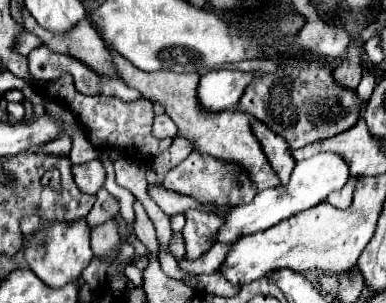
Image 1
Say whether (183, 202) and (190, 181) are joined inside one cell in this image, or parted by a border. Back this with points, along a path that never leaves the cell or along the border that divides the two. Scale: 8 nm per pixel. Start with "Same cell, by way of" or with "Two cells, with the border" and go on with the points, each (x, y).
Two cells, with the border (163, 185), (167, 190), (190, 196), (200, 205), (211, 205), (216, 209), (231, 208)

